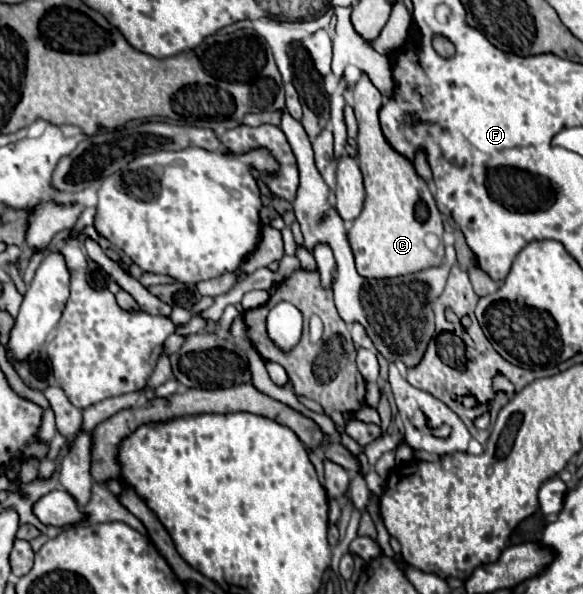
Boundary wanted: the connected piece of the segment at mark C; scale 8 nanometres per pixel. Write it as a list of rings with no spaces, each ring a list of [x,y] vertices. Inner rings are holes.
[[[363,74],[355,86],[355,116],[359,122],[359,168],[365,180],[365,206],[347,232],[357,272],[365,278],[397,278],[431,266],[441,266],[445,245],[443,220],[429,184],[415,174],[413,164],[397,154],[379,128],[381,92]]]

